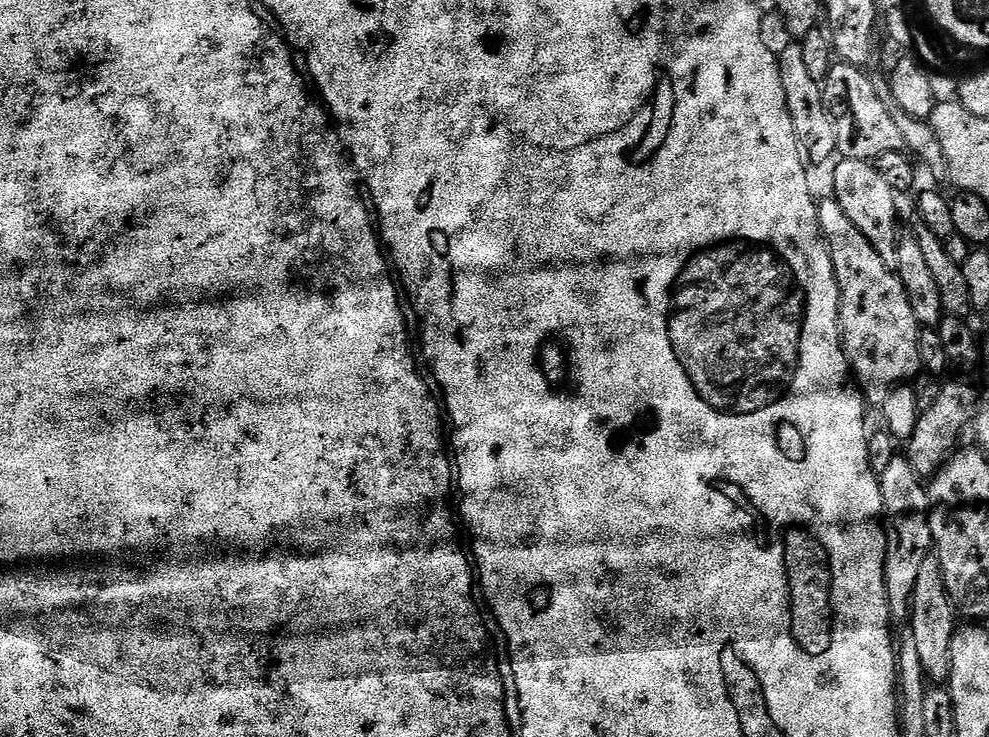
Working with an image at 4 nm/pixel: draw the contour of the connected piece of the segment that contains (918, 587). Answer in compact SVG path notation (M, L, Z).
M928 555L918 570L918 580L914 582L914 592L910 605L910 627L913 630L915 645L924 667L924 675L929 681L944 682L948 679L950 670L950 644L952 634L958 627L954 615L954 605L948 592L944 589L944 579L940 562L935 555Z

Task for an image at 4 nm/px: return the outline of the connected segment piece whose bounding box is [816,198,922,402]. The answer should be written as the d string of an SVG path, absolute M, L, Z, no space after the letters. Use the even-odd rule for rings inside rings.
M835 198L821 199L816 209L816 217L820 223L820 235L828 245L828 253L834 266L836 281L840 287L840 343L844 346L844 353L848 359L848 367L855 383L869 401L883 401L884 395L898 384L915 381L921 375L920 346L921 324L914 318L914 310L910 310L910 298L902 286L900 277L896 275L893 265L882 262L878 250L846 218L846 210Z

